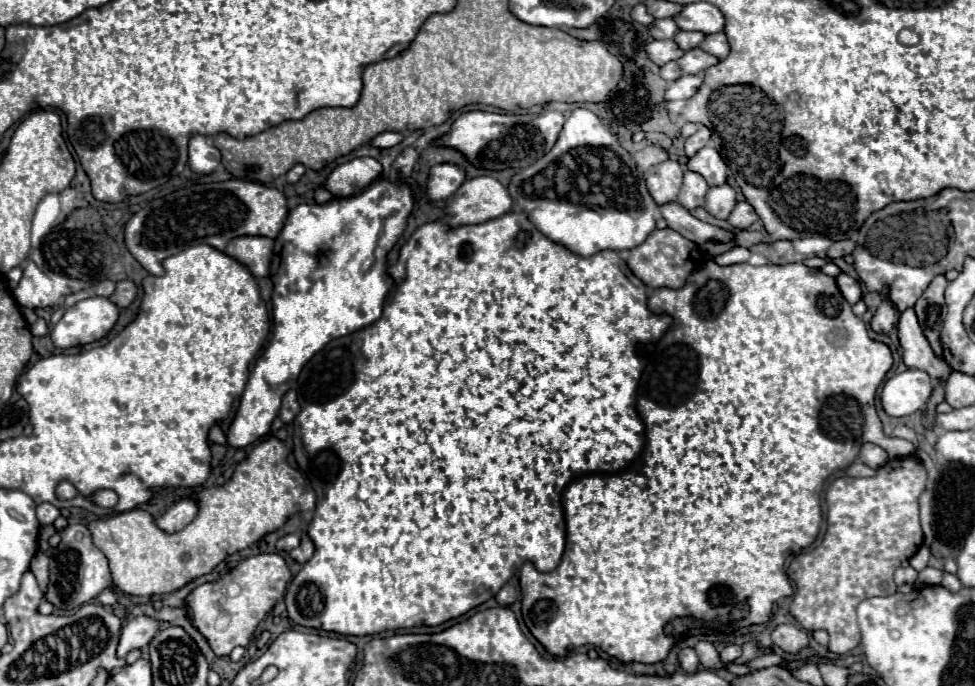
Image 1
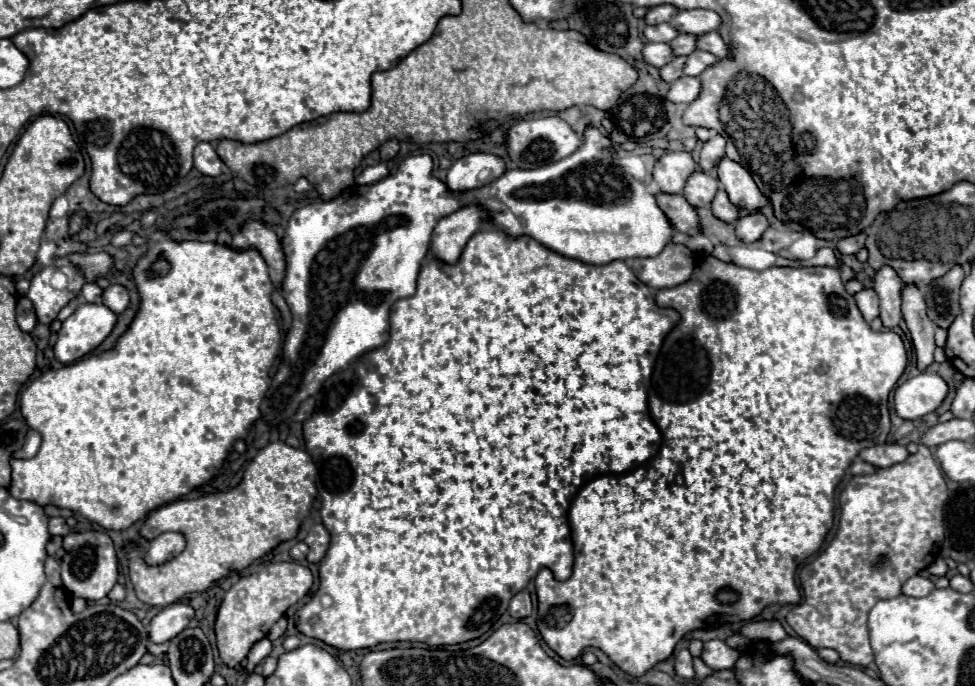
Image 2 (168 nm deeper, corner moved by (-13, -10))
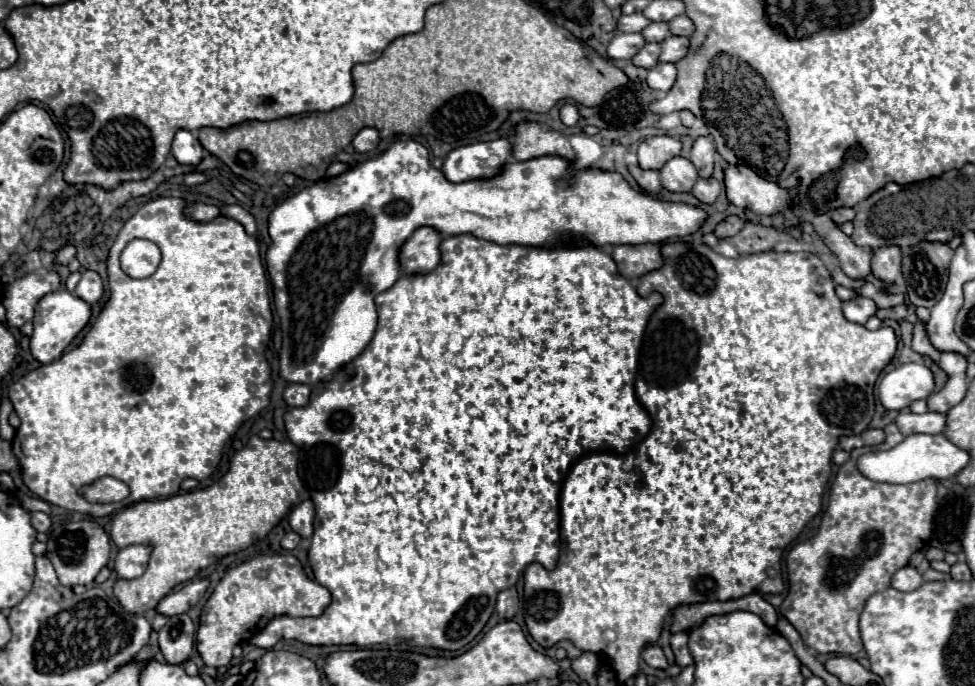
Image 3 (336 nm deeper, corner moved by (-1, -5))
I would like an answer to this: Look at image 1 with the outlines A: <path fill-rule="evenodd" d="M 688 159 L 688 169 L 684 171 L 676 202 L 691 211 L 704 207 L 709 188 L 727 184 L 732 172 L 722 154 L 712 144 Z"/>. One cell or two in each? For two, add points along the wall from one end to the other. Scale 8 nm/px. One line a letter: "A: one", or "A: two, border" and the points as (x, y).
A: two, border (688, 169), (696, 171), (709, 187)

